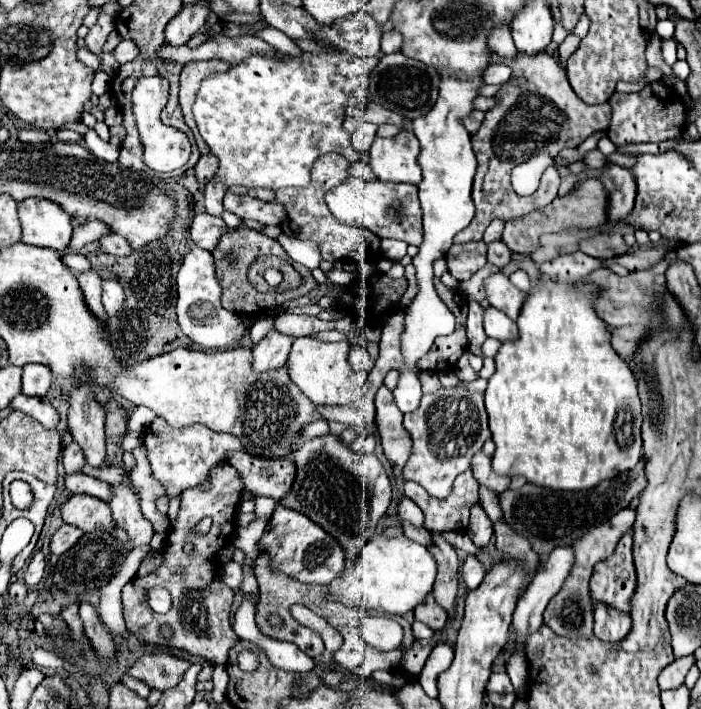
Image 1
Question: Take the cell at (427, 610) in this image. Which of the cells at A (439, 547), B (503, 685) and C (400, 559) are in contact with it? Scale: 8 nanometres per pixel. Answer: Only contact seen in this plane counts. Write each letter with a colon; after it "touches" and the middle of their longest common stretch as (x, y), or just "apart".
A: touches (440, 605)
B: apart
C: touches (423, 601)

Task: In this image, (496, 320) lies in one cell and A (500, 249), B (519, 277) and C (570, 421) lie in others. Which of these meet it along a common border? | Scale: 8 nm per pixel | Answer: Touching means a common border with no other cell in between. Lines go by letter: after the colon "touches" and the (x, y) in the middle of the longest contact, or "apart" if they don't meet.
A: apart
B: apart
C: touches (518, 334)

